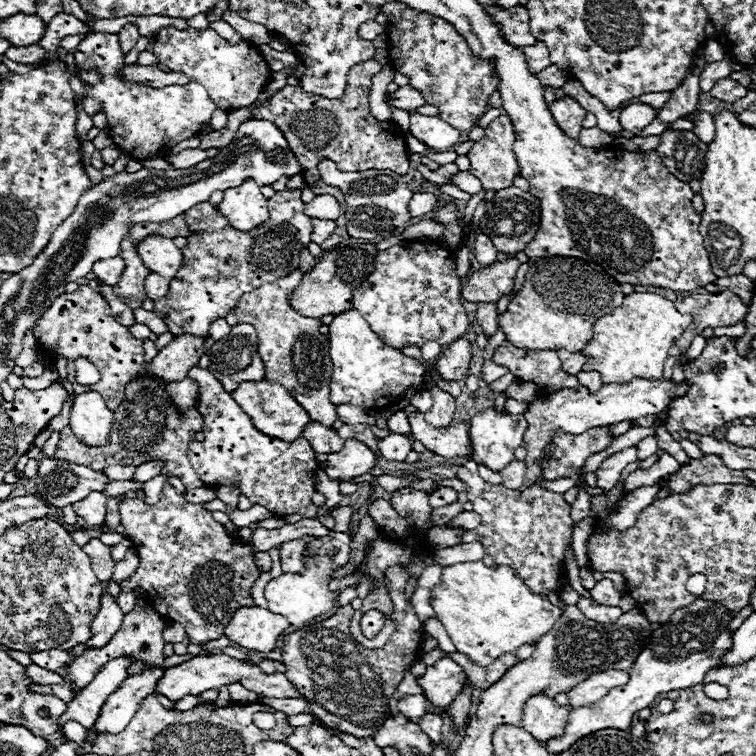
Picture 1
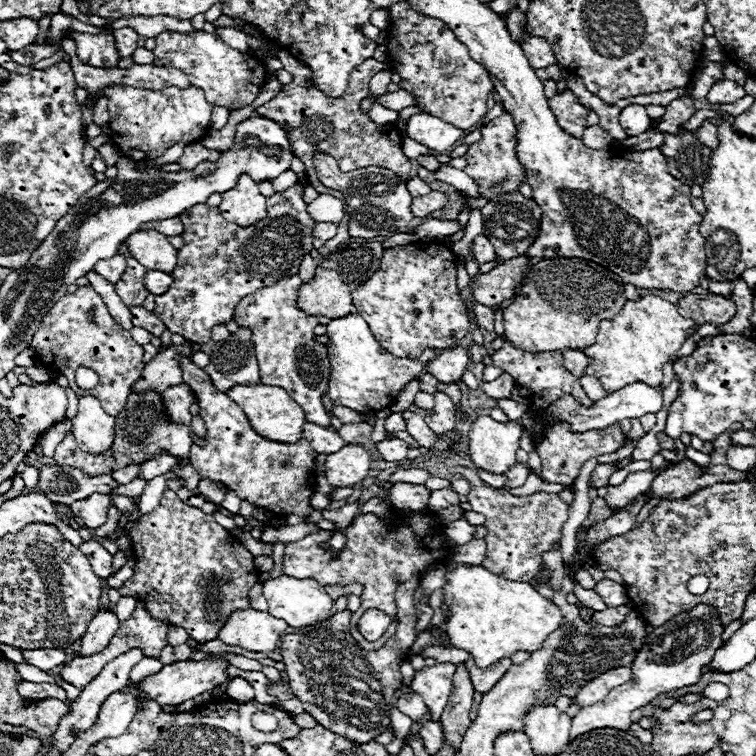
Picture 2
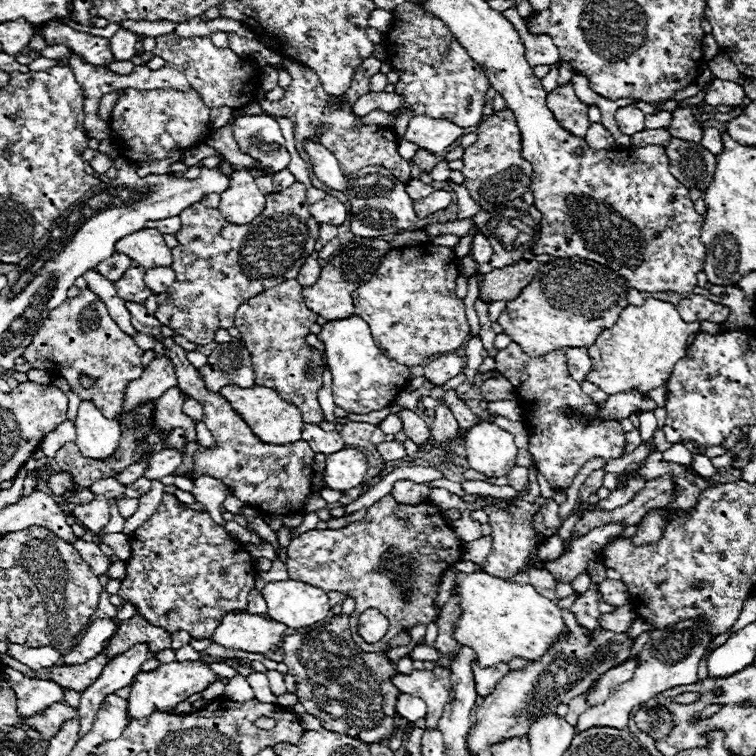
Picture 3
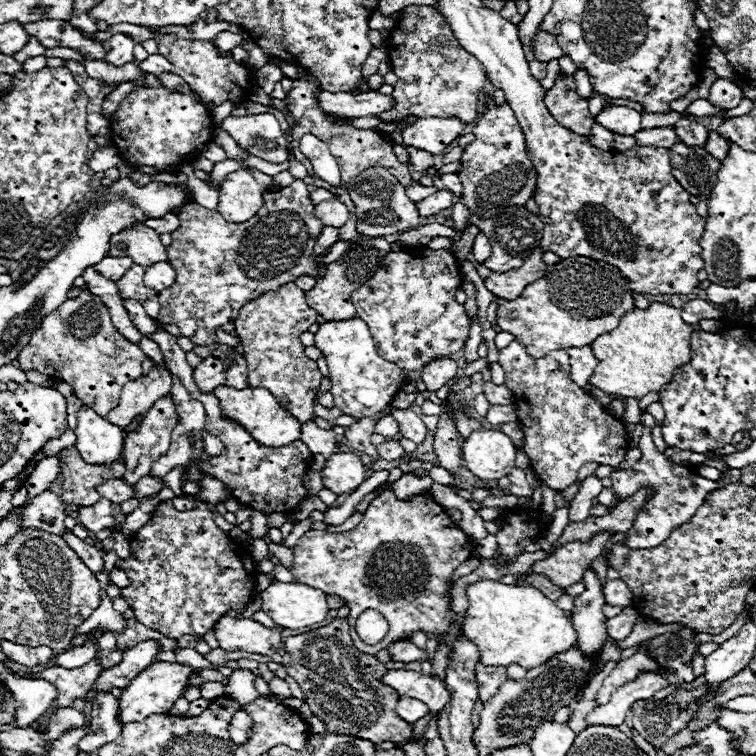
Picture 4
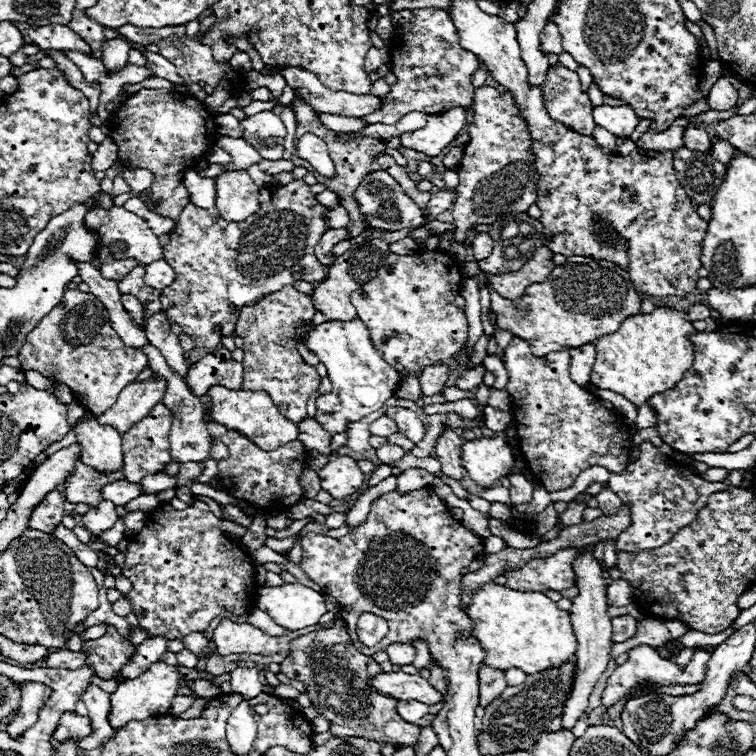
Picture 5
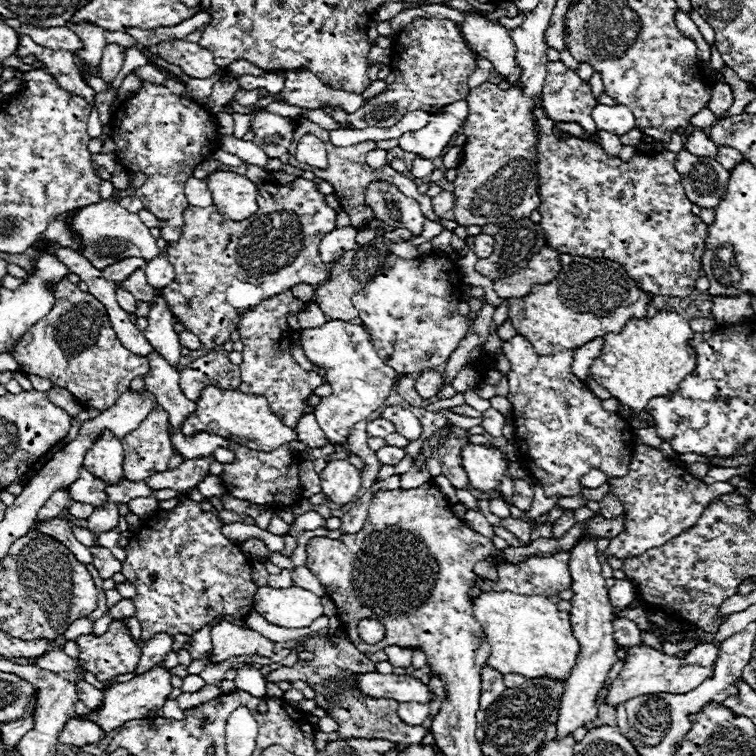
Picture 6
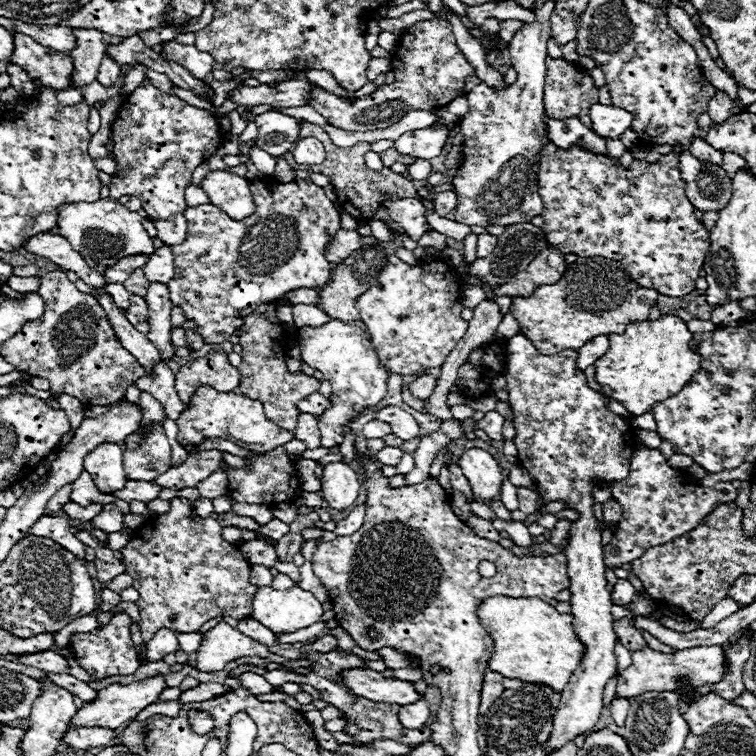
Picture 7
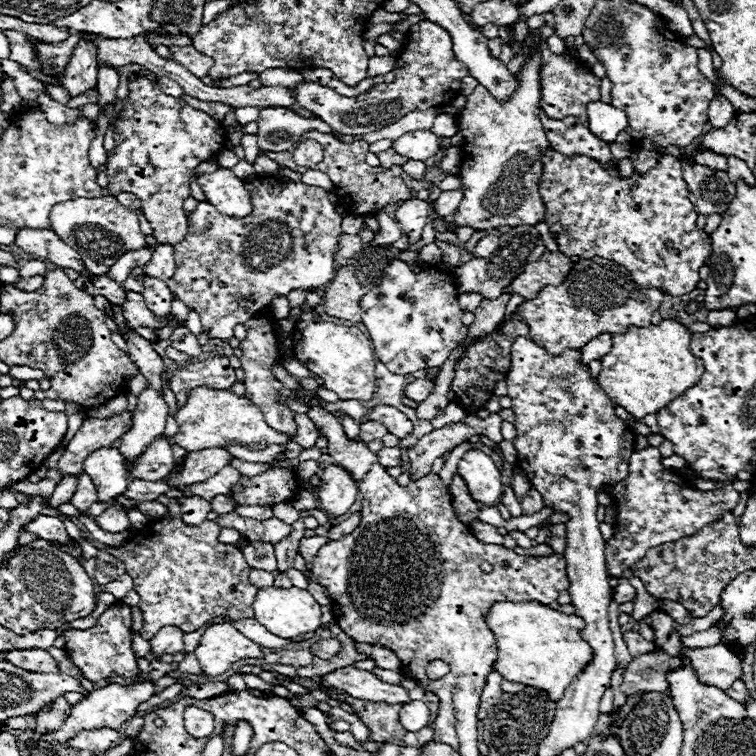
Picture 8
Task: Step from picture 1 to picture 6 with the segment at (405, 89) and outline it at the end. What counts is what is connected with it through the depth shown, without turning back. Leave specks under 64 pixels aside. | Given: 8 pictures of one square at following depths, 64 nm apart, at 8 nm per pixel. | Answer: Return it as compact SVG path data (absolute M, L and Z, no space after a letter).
M290 70L284 72L284 78L284 88L276 96L284 100L284 104L300 108L322 108L324 104L340 104L346 112L358 110L364 104L364 98L360 94L328 88L310 70Z

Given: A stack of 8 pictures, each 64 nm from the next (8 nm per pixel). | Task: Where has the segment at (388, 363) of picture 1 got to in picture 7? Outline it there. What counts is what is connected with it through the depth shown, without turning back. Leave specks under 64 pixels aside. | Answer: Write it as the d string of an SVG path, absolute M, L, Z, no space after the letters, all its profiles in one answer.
M326 322L318 328L312 326L302 326L296 332L298 338L298 348L302 360L324 374L324 378L332 386L332 396L330 401L332 407L318 416L318 426L322 434L322 448L332 448L342 444L344 434L342 426L346 422L352 422L354 418L360 416L362 408L374 406L384 398L386 394L386 372L380 368L380 360L374 352L374 346L368 338L368 334L358 328L350 326L344 322Z

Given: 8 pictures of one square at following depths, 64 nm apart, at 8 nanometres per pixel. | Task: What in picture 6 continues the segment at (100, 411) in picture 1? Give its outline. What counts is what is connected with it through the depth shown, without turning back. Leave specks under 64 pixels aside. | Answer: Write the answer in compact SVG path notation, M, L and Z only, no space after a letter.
M108 430L94 442L94 446L84 456L84 468L90 470L96 478L106 482L106 486L118 486L124 480L122 470L124 450L120 440L116 440Z

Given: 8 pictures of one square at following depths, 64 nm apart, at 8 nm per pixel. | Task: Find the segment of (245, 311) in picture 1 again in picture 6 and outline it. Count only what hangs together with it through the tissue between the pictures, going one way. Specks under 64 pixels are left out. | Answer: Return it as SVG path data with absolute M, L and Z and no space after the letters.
M284 290L282 294L262 300L258 306L254 306L254 310L242 314L242 320L238 324L240 340L244 344L242 350L244 360L240 364L242 384L238 390L268 398L270 410L274 410L274 414L282 420L282 424L292 428L296 426L298 418L304 414L304 400L314 392L314 388L318 388L324 382L322 376L318 376L316 372L302 370L290 354L290 342L286 336L288 332L286 314L288 312L298 314L302 306L304 302L296 300L290 290Z

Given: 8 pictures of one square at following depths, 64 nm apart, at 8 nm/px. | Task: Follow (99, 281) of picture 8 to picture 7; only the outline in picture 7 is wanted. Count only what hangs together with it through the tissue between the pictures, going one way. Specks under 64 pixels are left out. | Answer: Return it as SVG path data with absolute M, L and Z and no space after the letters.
M104 284L104 290L114 298L114 304L118 306L118 308L126 308L128 304L130 304L130 292L122 286L122 284Z

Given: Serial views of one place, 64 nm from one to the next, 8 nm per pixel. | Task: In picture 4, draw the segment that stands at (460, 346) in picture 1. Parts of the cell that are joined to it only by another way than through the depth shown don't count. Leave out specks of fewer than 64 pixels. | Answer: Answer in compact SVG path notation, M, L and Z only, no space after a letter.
M438 358L422 368L422 382L426 384L428 392L440 390L446 382L450 382L456 374L456 362L450 358Z

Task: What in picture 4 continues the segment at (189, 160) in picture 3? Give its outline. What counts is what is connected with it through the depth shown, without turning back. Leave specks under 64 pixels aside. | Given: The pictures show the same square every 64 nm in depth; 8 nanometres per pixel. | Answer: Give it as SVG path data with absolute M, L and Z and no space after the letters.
M210 142L210 144L206 144L204 148L202 148L202 154L198 154L200 158L204 156L204 158L208 158L208 160L212 160L214 164L216 162L224 162L228 156L226 156L226 152L220 148L220 146L216 146L214 142Z

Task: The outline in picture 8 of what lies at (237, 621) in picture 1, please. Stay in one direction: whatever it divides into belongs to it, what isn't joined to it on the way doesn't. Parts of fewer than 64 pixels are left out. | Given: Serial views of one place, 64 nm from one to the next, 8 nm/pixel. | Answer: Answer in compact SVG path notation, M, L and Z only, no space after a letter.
M214 624L200 638L194 650L200 668L206 676L218 676L230 668L230 664L242 658L262 658L258 644L240 634L232 624Z

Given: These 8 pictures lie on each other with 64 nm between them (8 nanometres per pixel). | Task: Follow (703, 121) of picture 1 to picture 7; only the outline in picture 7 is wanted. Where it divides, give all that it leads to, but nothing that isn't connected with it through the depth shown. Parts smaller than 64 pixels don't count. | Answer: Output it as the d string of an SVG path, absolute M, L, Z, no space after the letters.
M724 154L722 168L728 172L730 178L734 178L734 174L736 174L738 170L748 170L746 160L744 160L744 158L738 158L738 154Z

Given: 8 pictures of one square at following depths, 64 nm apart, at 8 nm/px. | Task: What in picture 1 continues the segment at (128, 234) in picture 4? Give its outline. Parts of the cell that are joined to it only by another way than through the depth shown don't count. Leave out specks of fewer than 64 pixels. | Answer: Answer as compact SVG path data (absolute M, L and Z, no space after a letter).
M150 234L140 240L136 244L136 252L148 270L164 274L164 278L170 280L182 264L182 250L170 238L158 234Z

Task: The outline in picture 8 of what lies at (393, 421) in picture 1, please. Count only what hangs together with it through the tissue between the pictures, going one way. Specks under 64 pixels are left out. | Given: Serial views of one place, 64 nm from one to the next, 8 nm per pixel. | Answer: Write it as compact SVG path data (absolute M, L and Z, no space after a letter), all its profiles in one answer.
M368 420L368 422L362 422L362 424L360 424L360 434L358 434L358 438L360 438L362 442L372 442L372 440L382 438L384 434L388 434L388 430L386 430L380 422Z

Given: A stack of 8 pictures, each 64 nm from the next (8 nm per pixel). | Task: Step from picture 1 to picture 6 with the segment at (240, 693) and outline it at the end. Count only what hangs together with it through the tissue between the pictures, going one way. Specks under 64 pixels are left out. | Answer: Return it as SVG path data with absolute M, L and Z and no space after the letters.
M250 666L238 668L238 676L234 678L234 682L236 682L236 690L244 690L258 698L266 696L266 678L256 668Z

